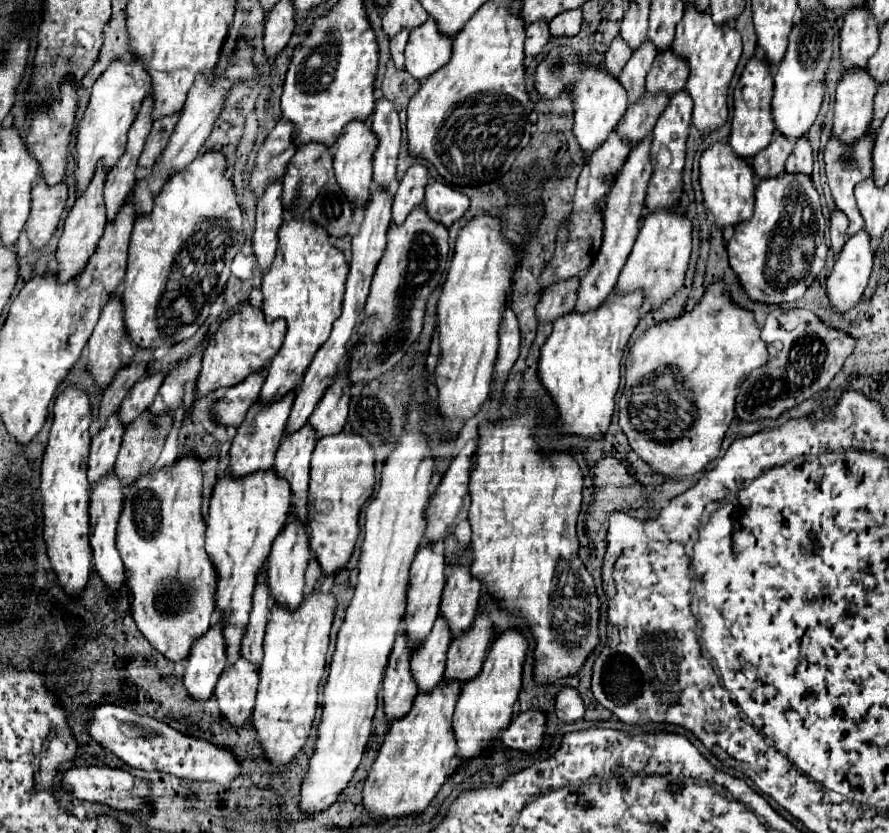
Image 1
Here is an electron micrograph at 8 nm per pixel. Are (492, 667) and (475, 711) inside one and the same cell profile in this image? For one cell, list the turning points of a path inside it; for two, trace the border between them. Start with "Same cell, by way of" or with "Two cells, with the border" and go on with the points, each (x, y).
Same cell, by way of (476, 688)

